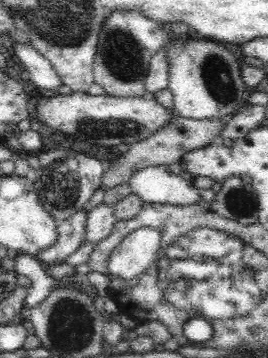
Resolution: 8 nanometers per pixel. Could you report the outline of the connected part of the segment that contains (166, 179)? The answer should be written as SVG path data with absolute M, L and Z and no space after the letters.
M164 166L138 170L128 183L143 203L186 206L202 199L201 190L190 184L188 179L166 171Z

